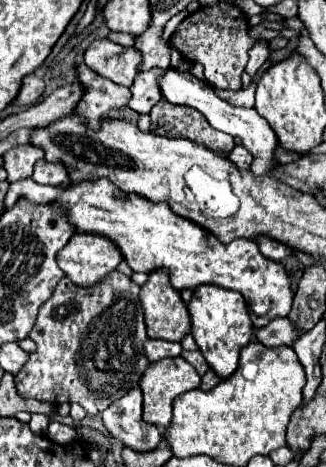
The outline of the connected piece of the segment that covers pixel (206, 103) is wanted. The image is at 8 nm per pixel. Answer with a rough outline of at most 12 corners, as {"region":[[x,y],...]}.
{"region":[[167,69],[169,103],[201,111],[213,129],[239,137],[251,173],[269,177],[277,135],[255,109],[233,107],[191,73]]}

